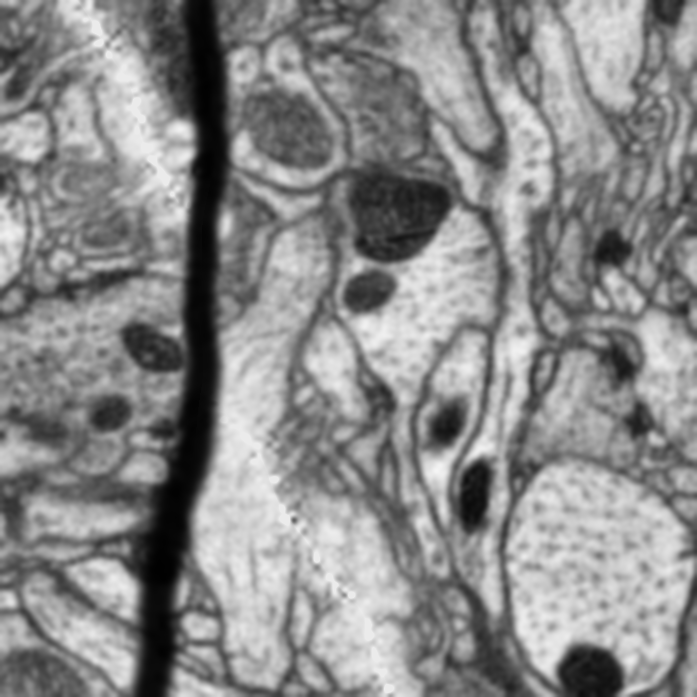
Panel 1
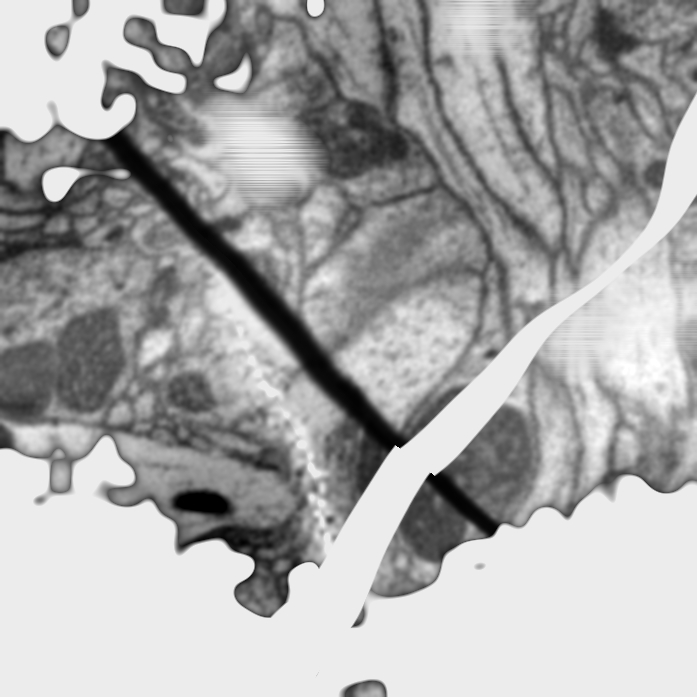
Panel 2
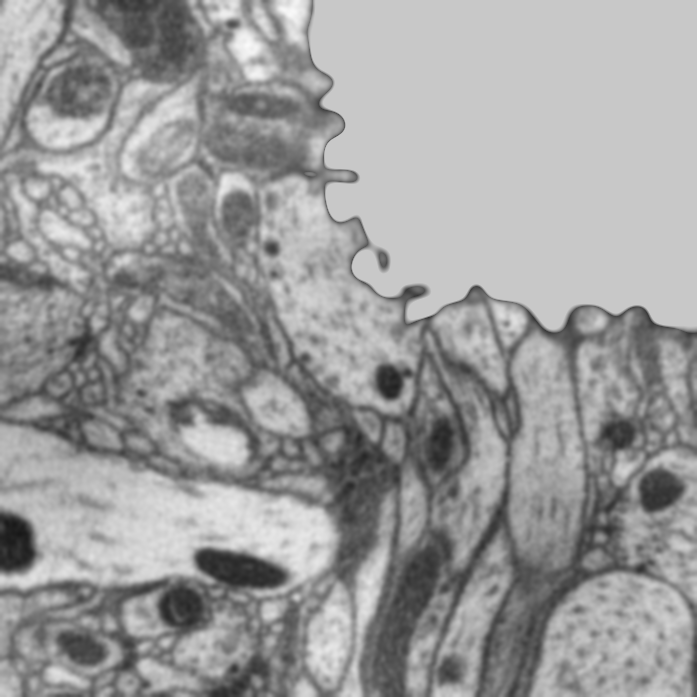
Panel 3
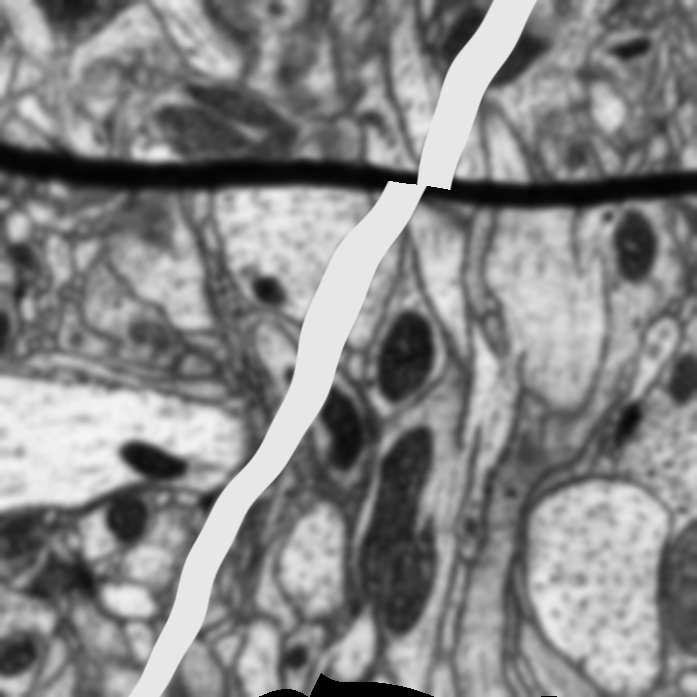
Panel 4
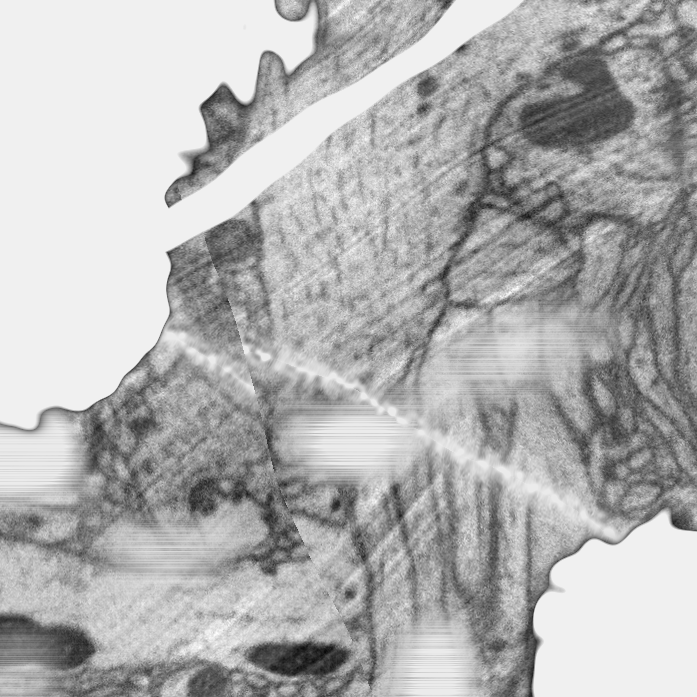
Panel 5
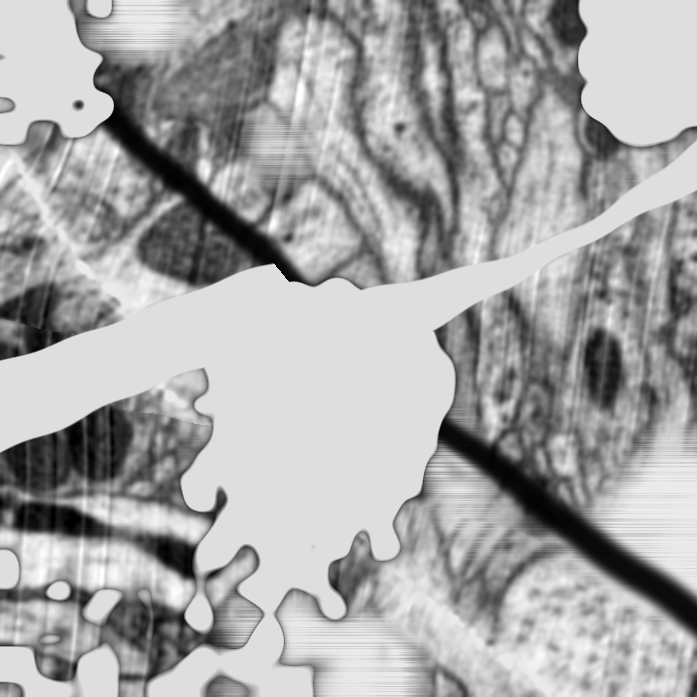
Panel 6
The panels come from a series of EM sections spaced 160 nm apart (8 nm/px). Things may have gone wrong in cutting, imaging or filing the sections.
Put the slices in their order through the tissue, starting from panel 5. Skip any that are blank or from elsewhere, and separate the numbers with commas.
5, 3, 4, 2, 6, 1

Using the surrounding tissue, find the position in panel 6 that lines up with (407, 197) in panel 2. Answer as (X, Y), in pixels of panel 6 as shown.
(318, 174)

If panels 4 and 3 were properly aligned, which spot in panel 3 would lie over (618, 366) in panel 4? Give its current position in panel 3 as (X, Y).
(599, 473)

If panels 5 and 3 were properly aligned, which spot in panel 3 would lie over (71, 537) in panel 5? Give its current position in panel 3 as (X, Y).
(17, 420)

